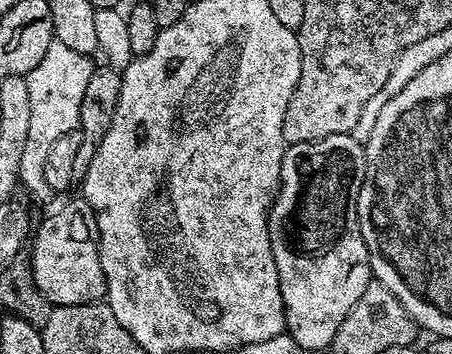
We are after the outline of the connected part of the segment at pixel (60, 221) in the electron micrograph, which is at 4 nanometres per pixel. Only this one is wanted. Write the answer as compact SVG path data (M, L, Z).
M76 198L50 213L41 222L40 229L37 232L35 229L34 240L35 236L36 245L30 255L34 282L51 304L90 304L105 295L96 221L92 207L83 198Z

